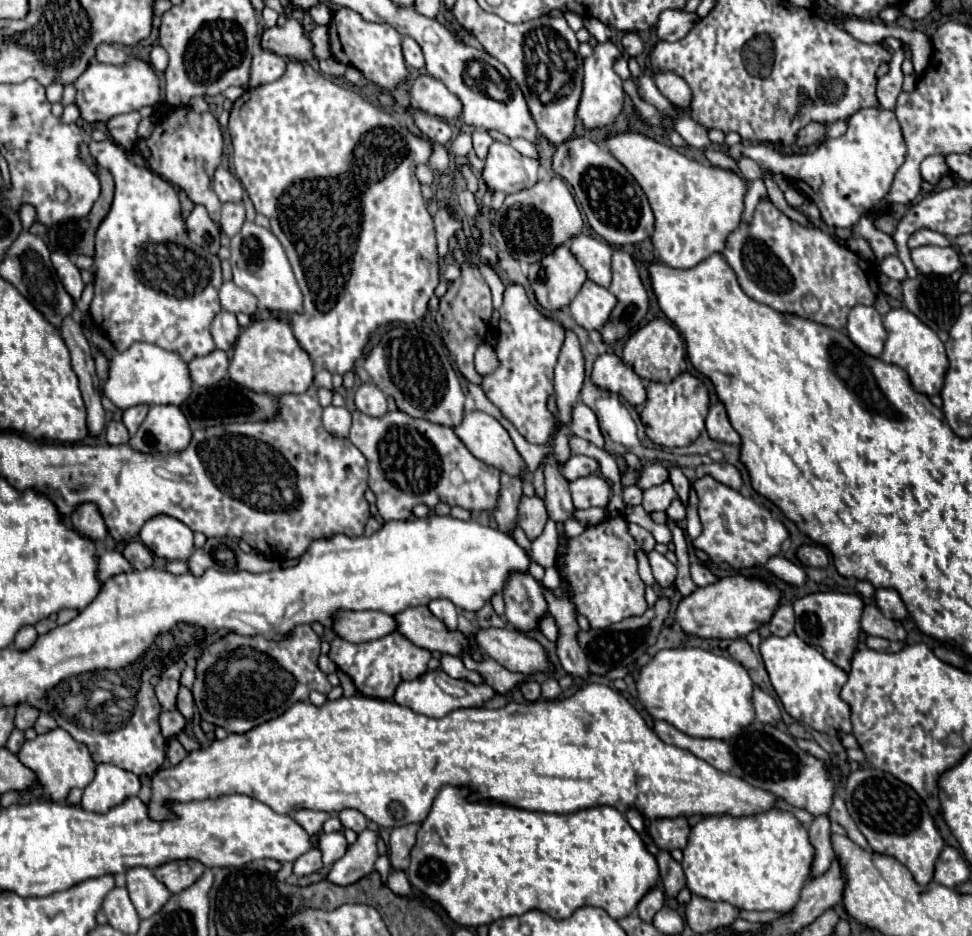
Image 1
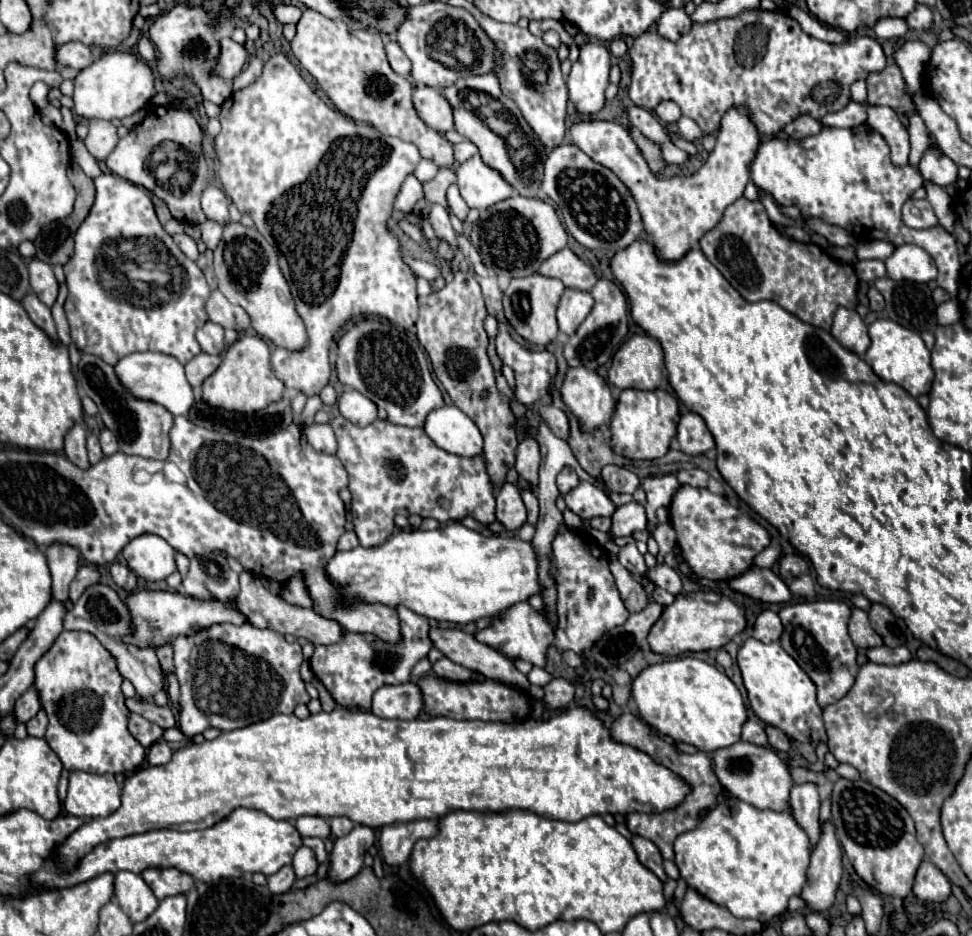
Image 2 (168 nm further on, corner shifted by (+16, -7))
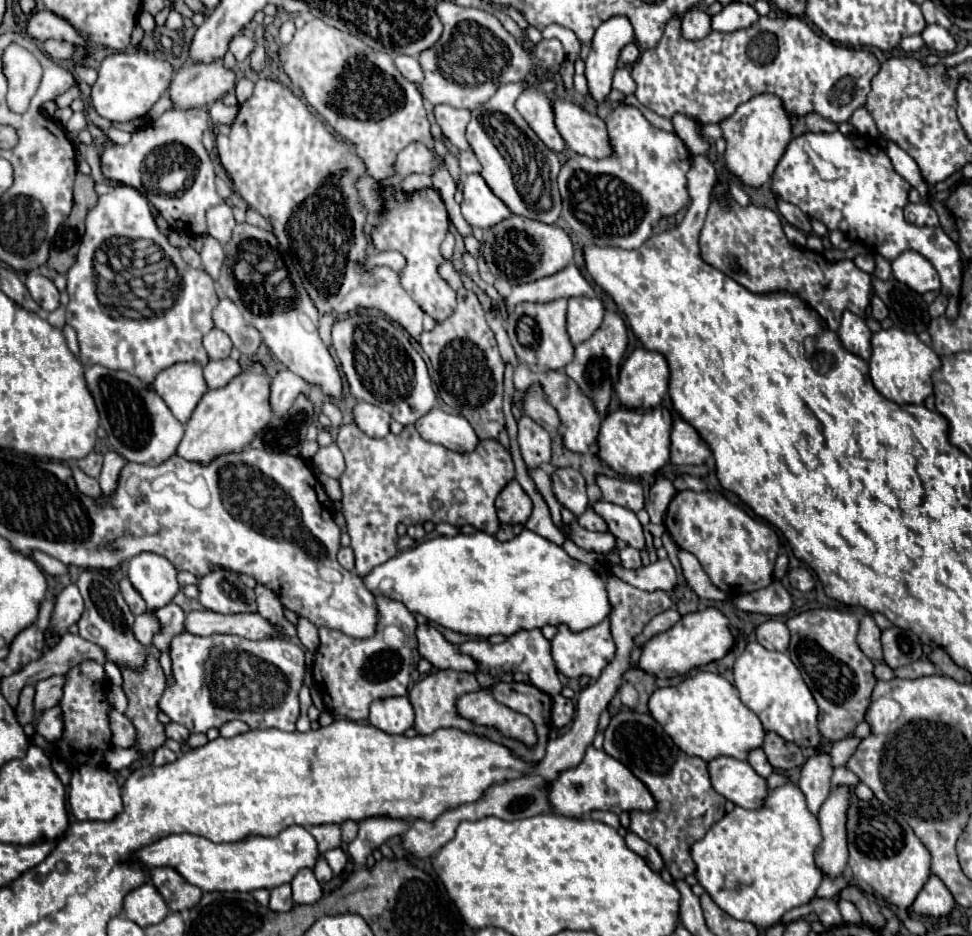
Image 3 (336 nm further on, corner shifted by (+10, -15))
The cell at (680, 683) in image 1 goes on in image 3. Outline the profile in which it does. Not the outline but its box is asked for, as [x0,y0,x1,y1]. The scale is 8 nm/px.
[648,671,764,761]

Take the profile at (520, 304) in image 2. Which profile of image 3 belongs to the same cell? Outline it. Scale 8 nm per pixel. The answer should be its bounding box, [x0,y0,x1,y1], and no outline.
[506,299,574,369]

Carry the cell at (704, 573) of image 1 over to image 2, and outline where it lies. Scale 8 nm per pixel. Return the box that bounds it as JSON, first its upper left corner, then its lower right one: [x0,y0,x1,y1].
[644,563,682,595]

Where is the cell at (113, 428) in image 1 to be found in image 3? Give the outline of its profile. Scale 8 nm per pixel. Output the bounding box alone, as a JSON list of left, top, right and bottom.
[76,451,102,477]

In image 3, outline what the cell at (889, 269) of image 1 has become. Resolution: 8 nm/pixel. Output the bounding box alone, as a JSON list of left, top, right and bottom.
[874,255,892,279]

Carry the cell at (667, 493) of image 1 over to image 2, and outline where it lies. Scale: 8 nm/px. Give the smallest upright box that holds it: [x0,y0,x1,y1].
[590,501,646,547]

